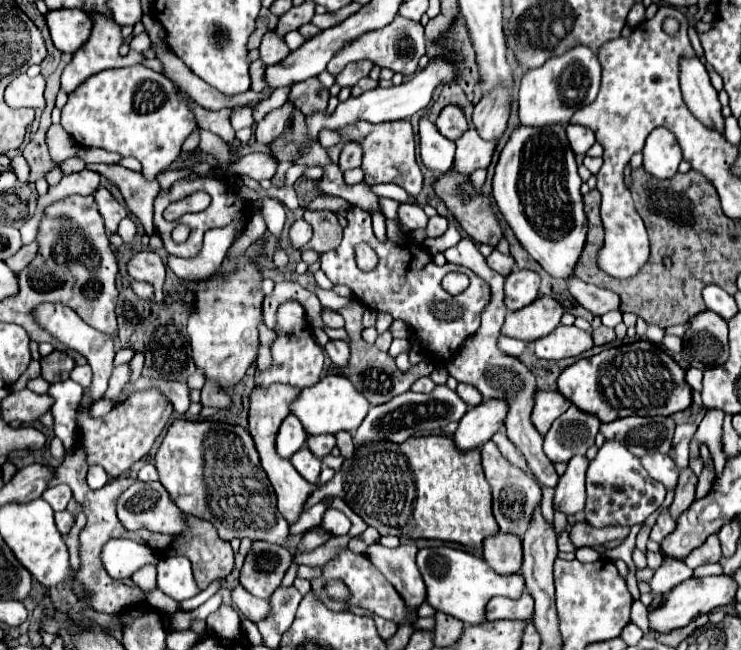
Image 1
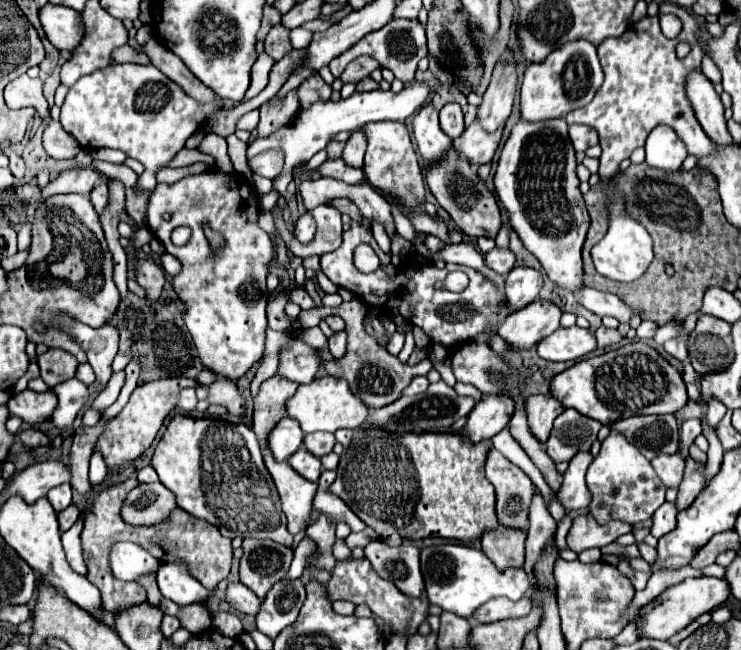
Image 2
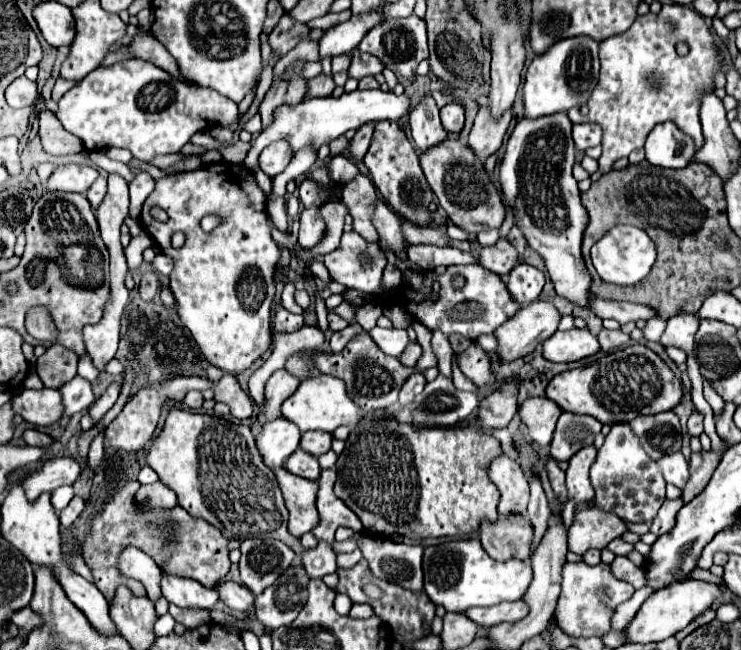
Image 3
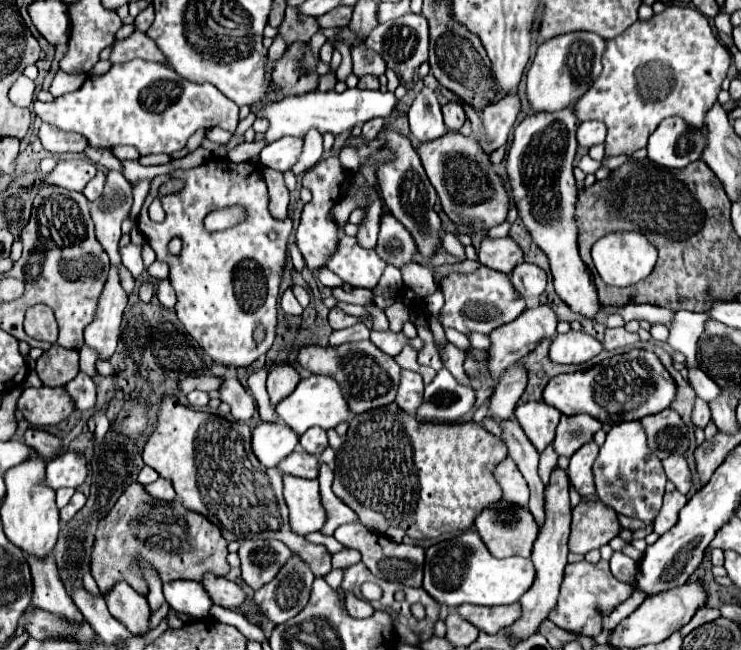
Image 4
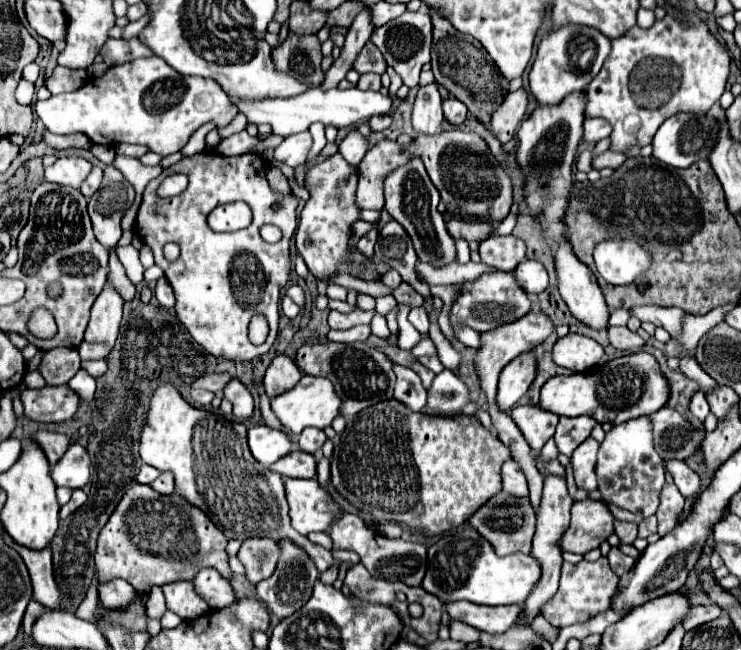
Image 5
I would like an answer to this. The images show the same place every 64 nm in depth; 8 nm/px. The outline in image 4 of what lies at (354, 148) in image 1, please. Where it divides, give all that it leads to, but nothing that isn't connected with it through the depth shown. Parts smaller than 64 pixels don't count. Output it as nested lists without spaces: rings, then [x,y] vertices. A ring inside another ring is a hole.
[[[374,118],[374,120],[368,120],[368,122],[362,126],[362,134],[360,134],[362,142],[364,142],[364,144],[372,142],[372,140],[378,136],[378,132],[382,130],[384,122],[386,122],[384,118]]]

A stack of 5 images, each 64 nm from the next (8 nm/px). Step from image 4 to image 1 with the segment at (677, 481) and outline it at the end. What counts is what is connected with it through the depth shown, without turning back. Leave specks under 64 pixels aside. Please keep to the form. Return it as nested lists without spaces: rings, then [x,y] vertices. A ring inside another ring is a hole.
[[[652,452],[648,456],[642,456],[640,462],[644,464],[646,472],[654,480],[658,480],[658,482],[662,482],[666,486],[666,490],[674,490],[676,488],[678,472],[676,472],[676,466],[674,466],[674,462],[672,462],[670,456],[660,454],[660,452]]]

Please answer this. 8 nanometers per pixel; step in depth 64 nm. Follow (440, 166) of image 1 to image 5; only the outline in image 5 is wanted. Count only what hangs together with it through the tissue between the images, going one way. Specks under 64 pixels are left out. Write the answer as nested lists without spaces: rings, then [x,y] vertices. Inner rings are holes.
[[[438,84],[422,86],[416,94],[416,102],[412,108],[412,128],[416,134],[434,136],[442,132],[442,100],[438,94]]]

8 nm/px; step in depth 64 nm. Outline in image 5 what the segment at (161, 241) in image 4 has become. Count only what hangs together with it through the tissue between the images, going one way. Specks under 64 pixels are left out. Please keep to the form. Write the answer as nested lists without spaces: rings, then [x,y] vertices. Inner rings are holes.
[[[200,152],[192,158],[182,158],[146,186],[136,216],[138,236],[152,248],[156,264],[164,270],[174,288],[174,308],[178,320],[188,328],[190,336],[206,348],[208,354],[234,362],[254,360],[272,348],[278,334],[280,290],[288,282],[291,267],[290,242],[296,230],[298,198],[292,194],[288,198],[274,194],[268,186],[266,170],[268,162],[264,162],[258,154],[228,158],[212,152]],[[170,174],[186,174],[190,184],[178,196],[158,198],[156,188]],[[234,200],[242,200],[252,208],[252,224],[238,232],[212,232],[206,224],[208,210]],[[278,200],[282,202],[282,208],[274,212],[272,204]],[[264,224],[278,226],[282,230],[282,240],[276,244],[264,242],[260,236],[260,226]],[[166,242],[178,242],[178,260],[168,262],[164,258],[162,248]],[[256,314],[262,314],[270,326],[270,334],[260,346],[254,346],[248,340],[248,324]]]

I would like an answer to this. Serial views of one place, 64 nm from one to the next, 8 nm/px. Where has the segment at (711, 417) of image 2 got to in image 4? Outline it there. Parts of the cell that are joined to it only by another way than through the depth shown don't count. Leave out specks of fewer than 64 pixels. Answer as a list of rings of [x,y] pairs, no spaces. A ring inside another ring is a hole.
[[[702,370],[698,376],[688,376],[688,380],[696,391],[696,395],[708,403],[713,401],[721,391],[721,388]]]

